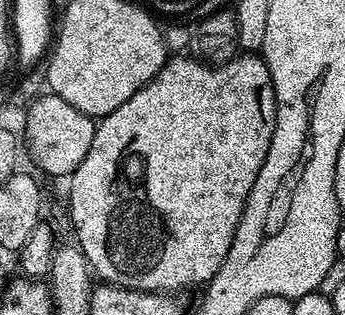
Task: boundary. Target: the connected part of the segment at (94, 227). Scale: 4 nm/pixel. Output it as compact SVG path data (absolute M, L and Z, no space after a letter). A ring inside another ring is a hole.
M242 54L221 64L209 64L195 58L169 59L163 70L149 84L144 84L142 90L126 98L126 102L122 102L118 110L114 110L97 123L94 142L90 142L86 158L82 158L82 162L70 177L72 185L68 188L68 208L72 211L72 224L76 227L74 240L83 250L89 269L105 284L139 292L176 294L181 291L179 288L188 288L191 284L207 285L208 281L214 278L214 274L218 274L234 242L234 230L238 230L246 198L258 178L258 170L262 170L262 162L268 153L275 125L276 95L273 92L269 68L265 65L263 57Z

